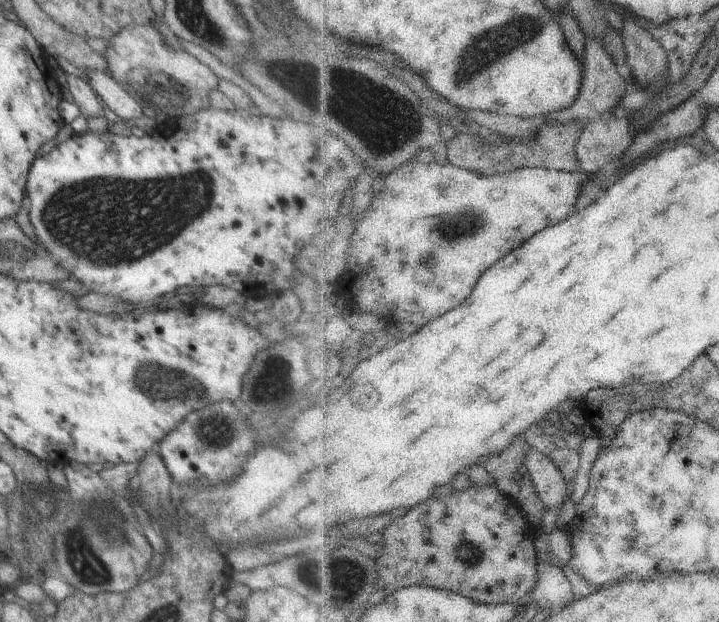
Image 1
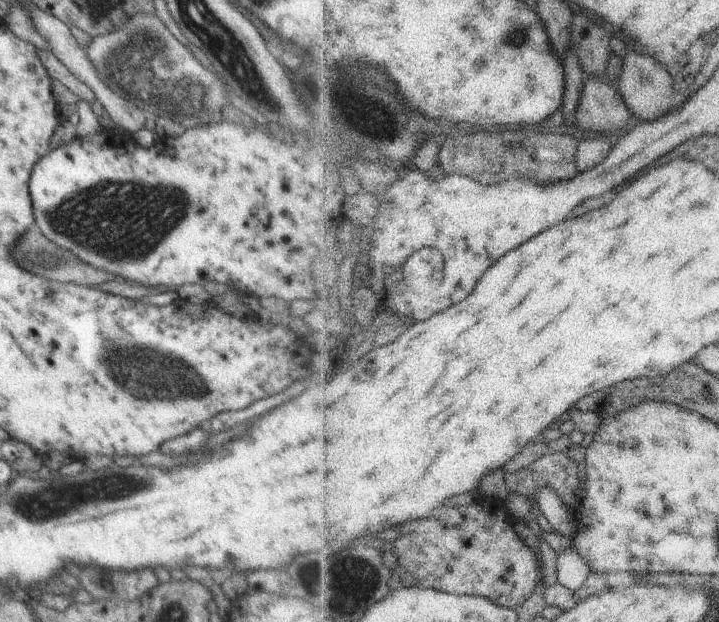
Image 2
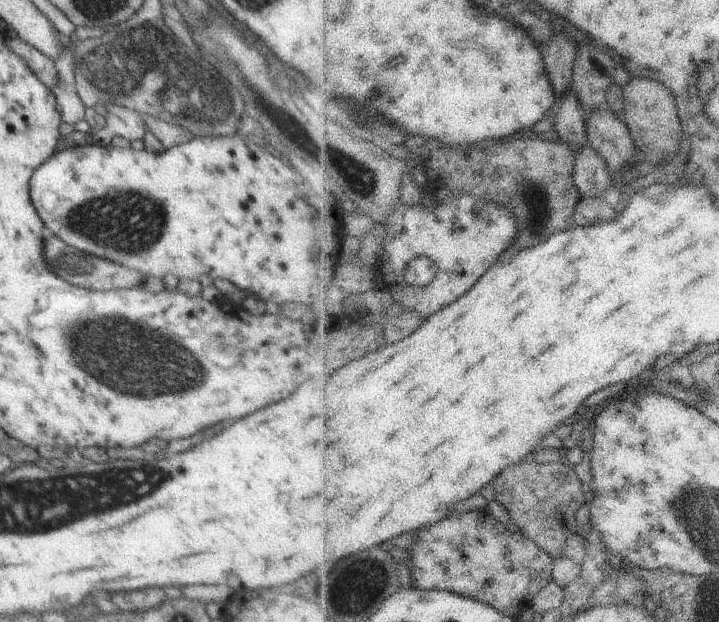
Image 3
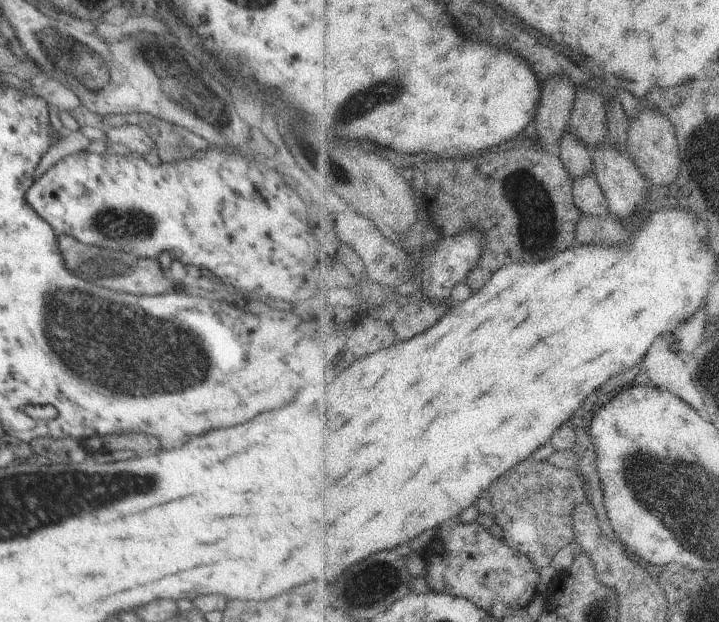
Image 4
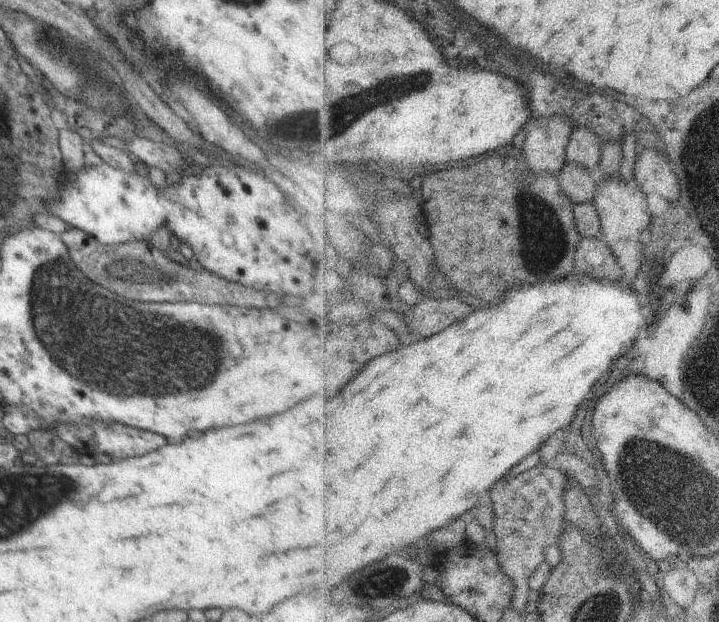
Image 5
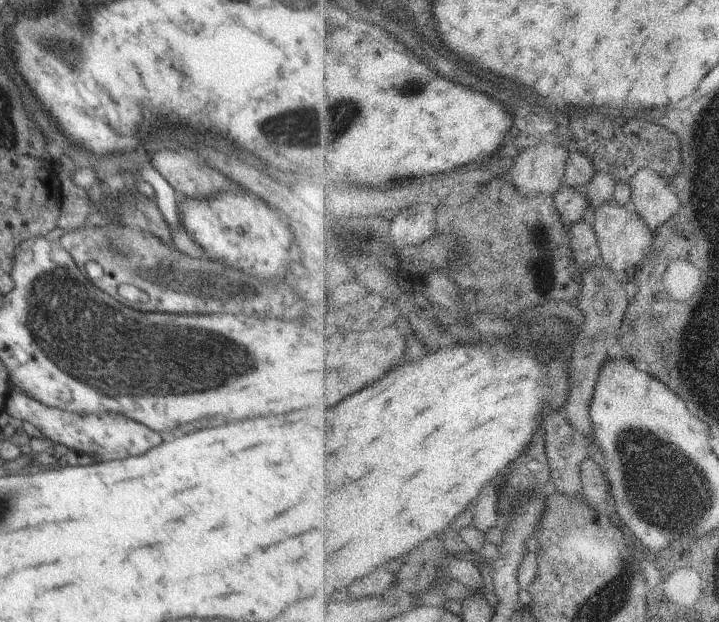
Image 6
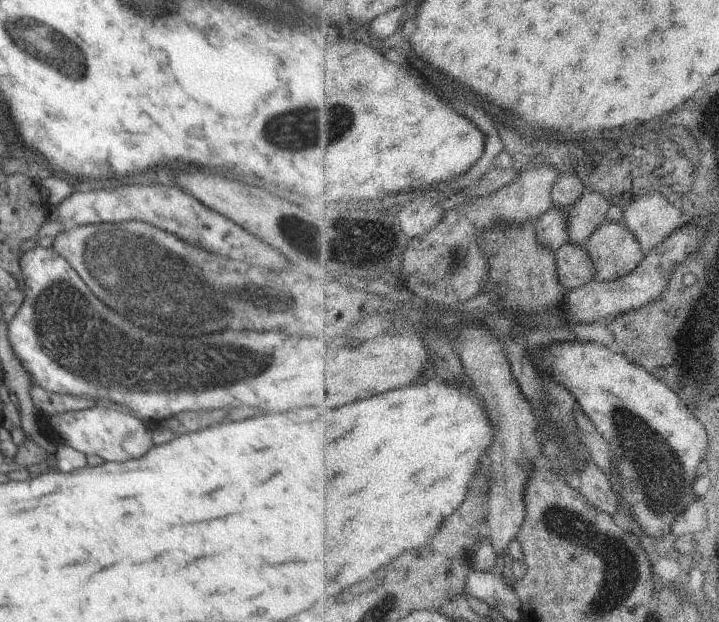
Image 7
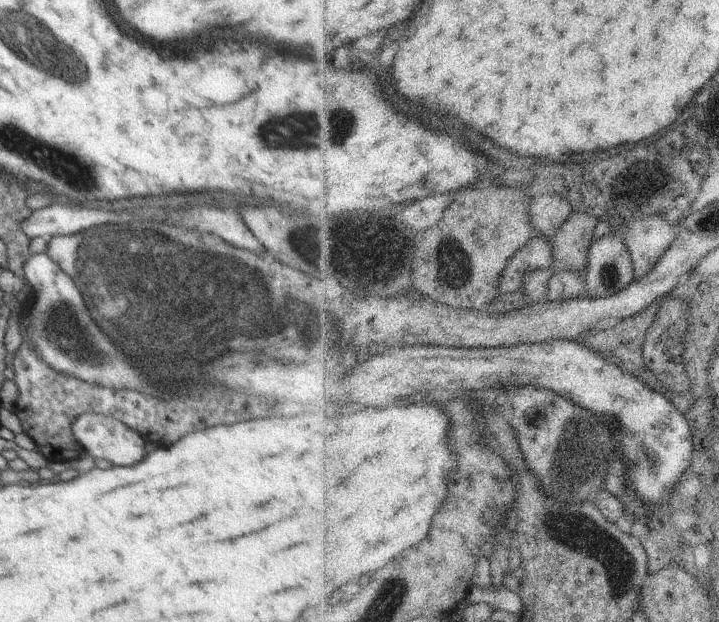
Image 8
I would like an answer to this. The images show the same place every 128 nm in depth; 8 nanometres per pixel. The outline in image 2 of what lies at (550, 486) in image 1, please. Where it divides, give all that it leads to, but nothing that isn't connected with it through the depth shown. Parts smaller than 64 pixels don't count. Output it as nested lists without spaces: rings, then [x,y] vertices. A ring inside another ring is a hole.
[[[544,486],[538,492],[537,498],[541,511],[554,529],[559,529],[571,535],[576,533],[576,522],[570,516],[569,507],[566,506],[564,498],[558,494],[558,490],[554,490],[550,486]]]

